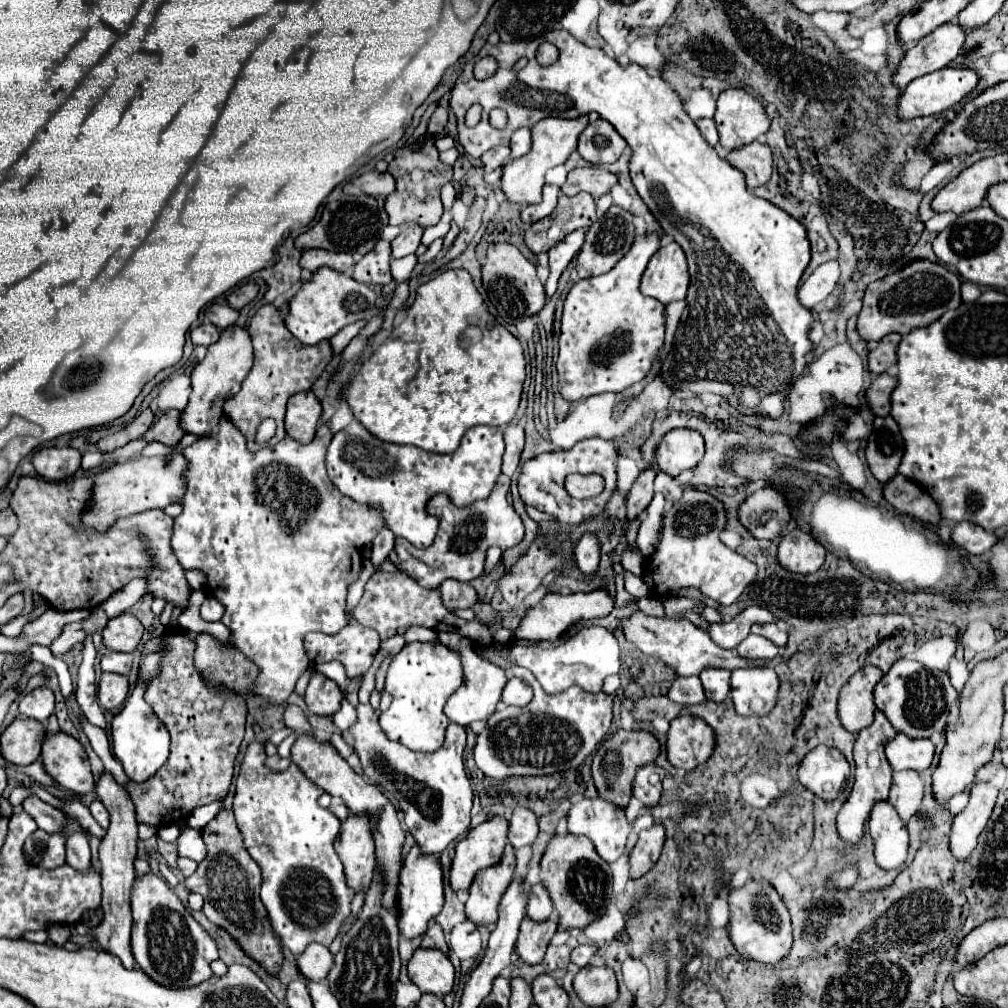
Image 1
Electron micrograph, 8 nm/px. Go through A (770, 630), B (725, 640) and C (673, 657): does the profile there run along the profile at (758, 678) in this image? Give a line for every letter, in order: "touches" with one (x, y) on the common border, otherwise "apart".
A: apart
B: apart
C: touches (745, 667)

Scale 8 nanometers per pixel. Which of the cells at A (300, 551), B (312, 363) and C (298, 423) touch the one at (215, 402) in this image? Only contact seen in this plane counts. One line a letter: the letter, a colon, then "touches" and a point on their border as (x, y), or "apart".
A: touches (214, 429)
B: touches (246, 375)
C: apart

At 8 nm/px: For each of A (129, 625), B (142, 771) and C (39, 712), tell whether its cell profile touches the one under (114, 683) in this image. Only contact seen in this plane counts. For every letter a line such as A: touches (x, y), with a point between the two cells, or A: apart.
A: apart
B: touches (123, 703)
C: apart

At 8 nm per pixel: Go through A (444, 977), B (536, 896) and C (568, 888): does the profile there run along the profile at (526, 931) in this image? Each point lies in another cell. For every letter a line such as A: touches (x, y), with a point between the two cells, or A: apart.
A: apart
B: touches (538, 922)
C: touches (557, 922)

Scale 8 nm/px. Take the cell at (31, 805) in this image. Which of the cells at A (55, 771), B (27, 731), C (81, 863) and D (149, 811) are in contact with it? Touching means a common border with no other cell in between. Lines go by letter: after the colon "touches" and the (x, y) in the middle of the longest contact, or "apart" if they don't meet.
A: apart
B: apart
C: touches (66, 823)
D: apart

